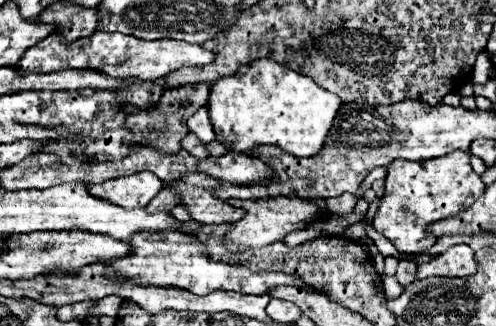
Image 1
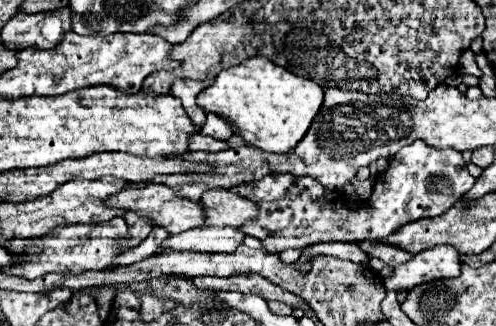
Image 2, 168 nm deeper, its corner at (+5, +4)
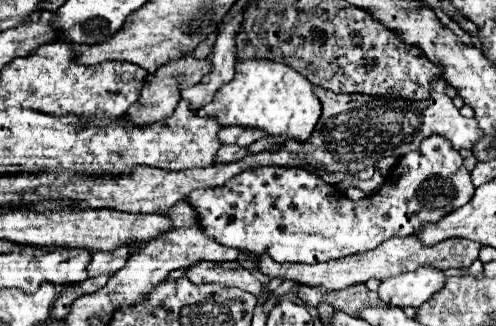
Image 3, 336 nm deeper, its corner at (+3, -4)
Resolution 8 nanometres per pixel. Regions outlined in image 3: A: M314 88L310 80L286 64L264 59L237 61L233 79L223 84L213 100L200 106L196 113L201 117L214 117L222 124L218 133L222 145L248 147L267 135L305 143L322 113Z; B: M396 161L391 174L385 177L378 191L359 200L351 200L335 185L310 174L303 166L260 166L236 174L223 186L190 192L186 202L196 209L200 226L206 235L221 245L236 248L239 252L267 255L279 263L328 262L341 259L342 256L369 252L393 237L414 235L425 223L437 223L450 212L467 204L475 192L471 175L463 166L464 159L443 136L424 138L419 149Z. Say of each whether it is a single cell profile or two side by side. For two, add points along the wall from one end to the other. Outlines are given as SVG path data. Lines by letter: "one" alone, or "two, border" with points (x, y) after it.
A: two, border (223, 126), (237, 124), (255, 127), (261, 129), (266, 135)
B: one

